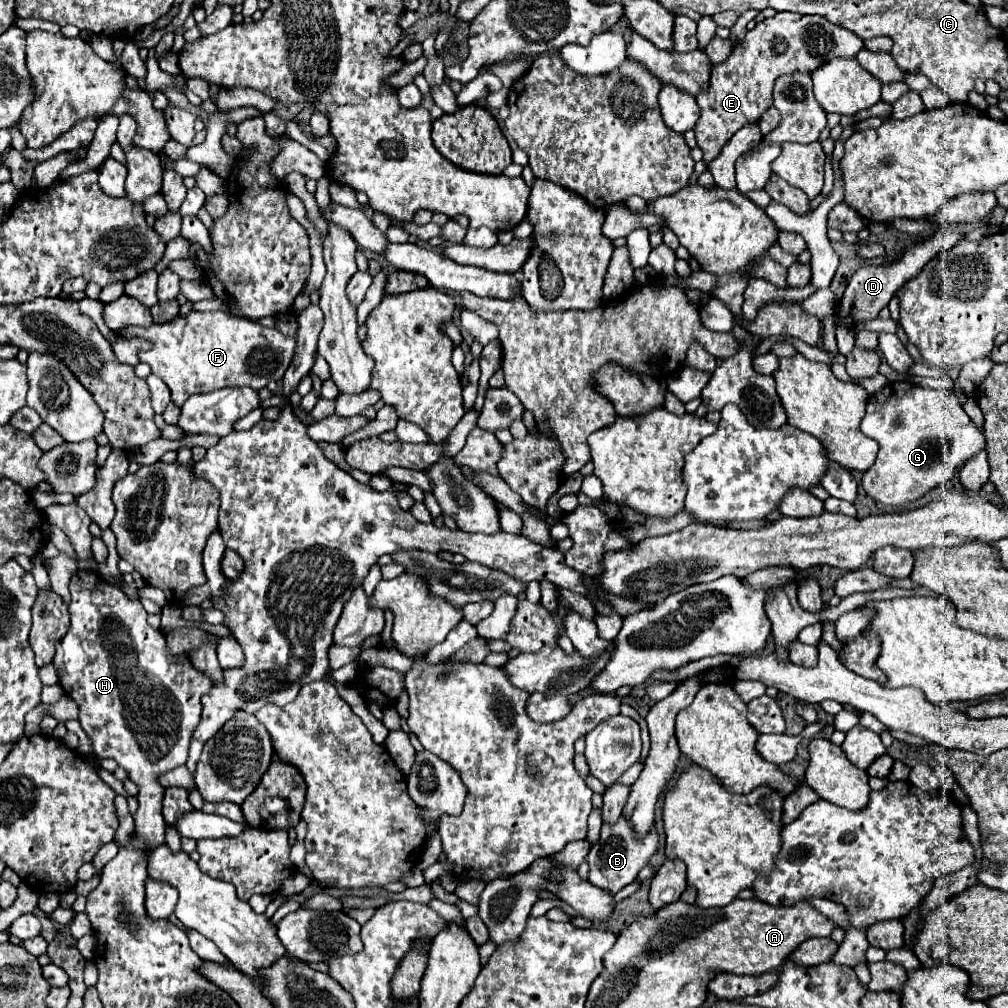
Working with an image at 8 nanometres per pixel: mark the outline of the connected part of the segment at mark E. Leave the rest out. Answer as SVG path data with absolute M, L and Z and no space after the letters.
M778 12L772 18L758 22L746 32L744 40L734 46L732 54L722 64L712 64L708 90L696 96L700 120L694 128L704 164L710 164L724 144L746 124L756 124L772 106L772 88L776 78L792 72L814 72L832 58L854 58L864 42L848 30L832 26L820 16L800 16L794 12Z

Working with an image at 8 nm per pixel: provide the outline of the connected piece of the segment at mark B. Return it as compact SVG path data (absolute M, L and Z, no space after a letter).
M620 818L614 826L602 826L598 844L594 844L586 856L586 860L590 864L588 882L592 882L594 886L600 886L602 890L616 894L620 888L634 882L638 872L648 864L650 856L656 852L656 846L658 846L658 834L654 828L644 840L636 840L628 820L624 820L624 818Z

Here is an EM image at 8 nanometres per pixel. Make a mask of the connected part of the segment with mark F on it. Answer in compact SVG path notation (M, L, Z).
M190 312L188 316L178 316L166 324L152 324L148 328L124 330L124 336L142 336L148 338L154 346L148 352L140 352L140 362L150 364L152 374L156 374L172 392L172 402L182 406L188 396L220 390L226 386L248 386L254 390L264 388L268 382L280 382L288 366L292 364L296 342L292 336L284 336L276 328L266 328L258 322L236 318L228 312Z

